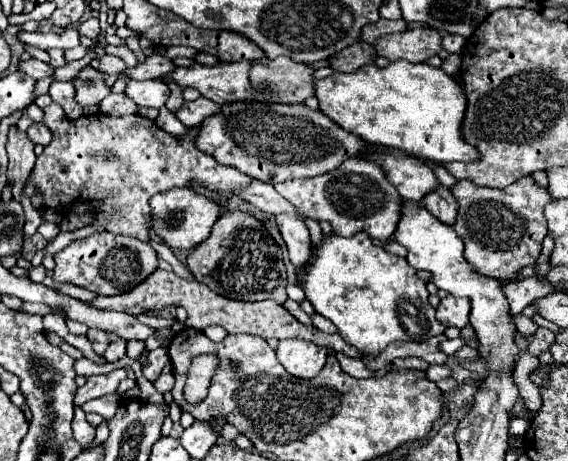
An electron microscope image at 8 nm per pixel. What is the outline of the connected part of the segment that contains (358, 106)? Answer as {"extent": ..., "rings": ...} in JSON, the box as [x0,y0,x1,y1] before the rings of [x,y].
{"extent":[314,60,478,164],"rings":[[[406,60],[392,62],[388,68],[378,68],[376,64],[370,64],[358,72],[332,74],[324,80],[318,80],[314,88],[316,98],[320,100],[320,112],[332,118],[346,132],[360,136],[364,142],[398,148],[416,158],[440,164],[478,160],[478,150],[474,150],[474,146],[466,144],[466,140],[462,138],[462,114],[466,114],[466,94],[462,94],[462,86],[442,68],[412,64]]]}

